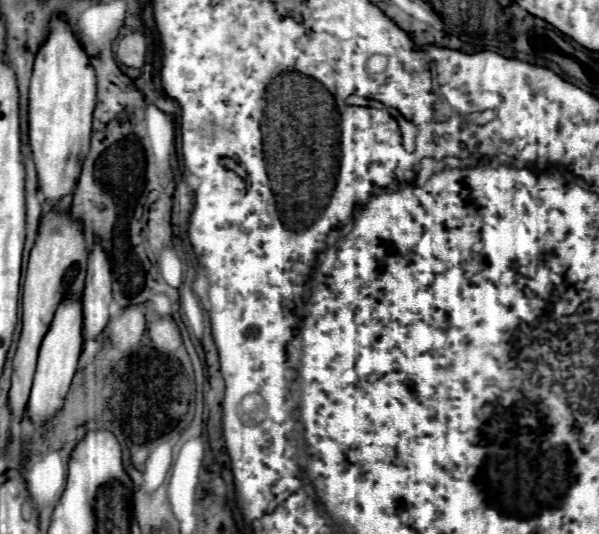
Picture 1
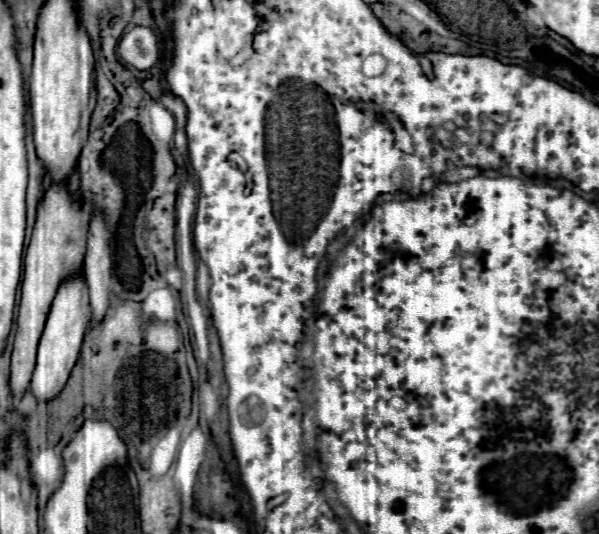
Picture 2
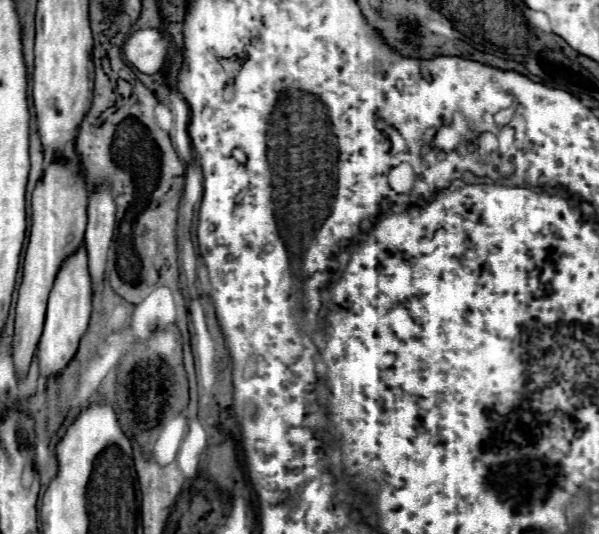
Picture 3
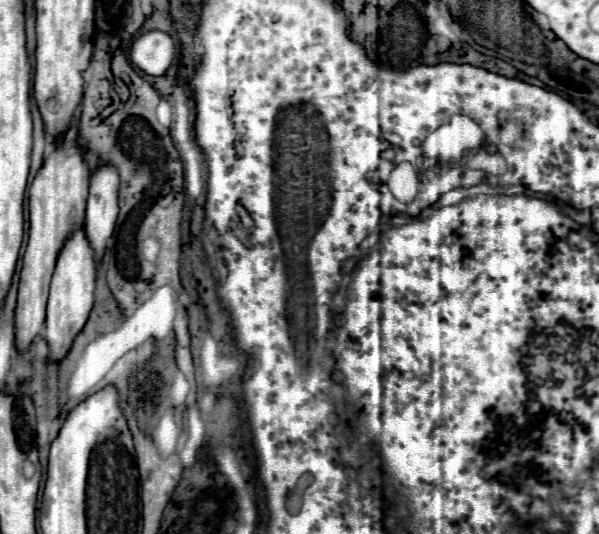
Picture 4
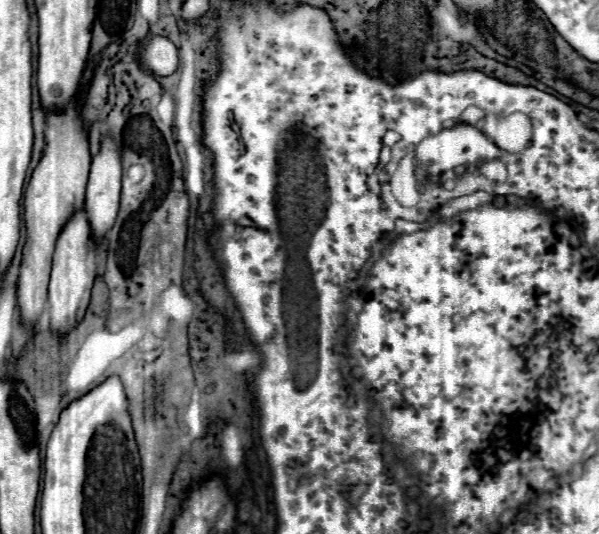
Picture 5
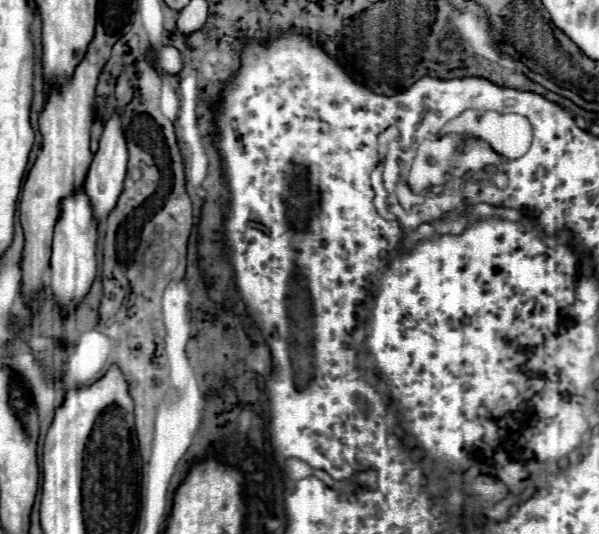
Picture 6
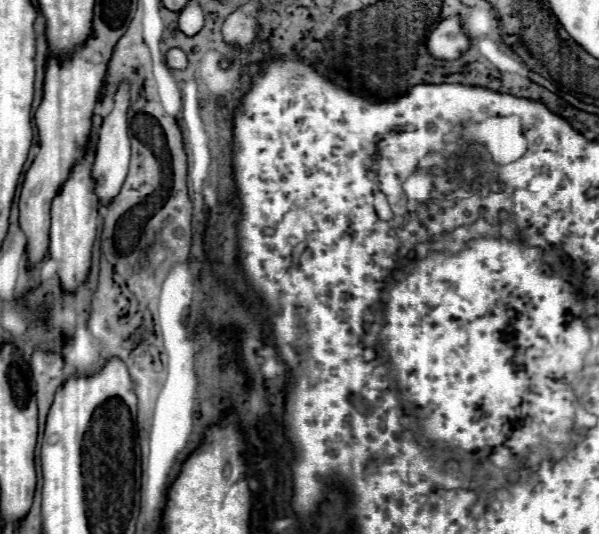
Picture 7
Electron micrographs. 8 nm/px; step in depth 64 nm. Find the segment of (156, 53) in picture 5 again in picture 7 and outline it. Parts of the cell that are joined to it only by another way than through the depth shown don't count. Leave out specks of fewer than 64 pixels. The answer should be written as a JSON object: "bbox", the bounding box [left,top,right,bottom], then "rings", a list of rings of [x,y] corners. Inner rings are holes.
{"bbox":[166,48,188,70],"rings":[[[172,48],[172,50],[166,52],[166,64],[172,70],[184,70],[188,66],[188,60],[186,60],[186,54],[180,48]]]}

